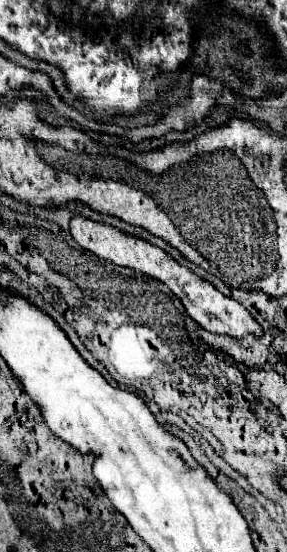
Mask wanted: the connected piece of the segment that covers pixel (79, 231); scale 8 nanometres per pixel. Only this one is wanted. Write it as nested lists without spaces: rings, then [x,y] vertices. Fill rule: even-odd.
[[[74,215],[70,219],[70,235],[74,237],[74,241],[96,253],[98,257],[106,259],[106,261],[112,261],[114,265],[120,265],[120,267],[128,267],[128,269],[134,269],[138,273],[144,273],[152,279],[158,279],[162,283],[166,283],[166,287],[184,303],[188,315],[200,325],[204,327],[206,331],[210,333],[224,333],[224,335],[230,335],[230,337],[244,337],[248,333],[252,335],[262,335],[262,329],[260,325],[252,319],[252,315],[246,311],[246,307],[242,307],[238,301],[222,295],[216,287],[212,287],[212,283],[200,279],[196,273],[188,271],[184,265],[176,263],[172,259],[172,255],[168,255],[166,251],[158,249],[156,245],[148,243],[146,239],[140,239],[140,237],[134,237],[134,235],[128,235],[108,223],[100,223],[100,221],[92,221],[88,217],[82,217],[82,215]]]

